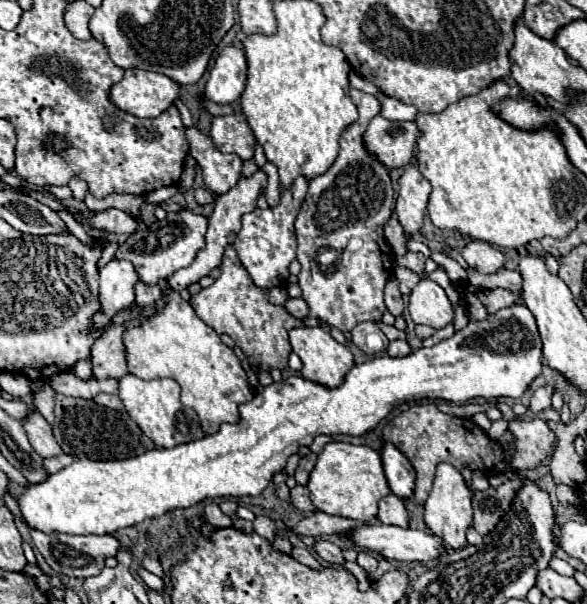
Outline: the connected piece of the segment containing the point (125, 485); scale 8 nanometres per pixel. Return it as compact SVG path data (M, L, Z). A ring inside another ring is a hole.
M518 305L518 307L508 307L508 309L502 309L502 311L496 311L494 315L490 315L490 319L486 321L476 321L476 323L468 323L462 331L456 331L450 339L426 349L418 349L418 351L412 351L410 355L406 357L388 357L388 355L382 355L382 357L374 357L372 361L366 361L362 365L354 365L348 375L344 377L344 383L338 385L338 387L324 387L320 383L312 383L304 377L288 377L280 383L272 383L268 387L264 387L250 403L242 403L240 407L240 421L238 423L224 423L220 427L220 431L216 435L206 435L198 441L190 441L190 443L184 443L184 445L176 445L172 449L152 449L152 451L146 451L144 455L138 455L134 459L122 459L122 461L90 461L90 459L78 459L74 461L72 465L64 467L62 471L54 473L54 475L48 475L46 481L42 483L34 483L34 485L28 485L26 491L18 497L18 507L20 507L20 513L22 513L22 519L28 527L32 529L38 529L42 533L68 533L68 535L108 535L108 533L116 533L118 529L122 527L130 527L130 525L136 525L144 519L152 519L152 517L160 517L172 509L182 509L182 507L190 507L190 505L196 505L200 503L202 499L206 497L242 497L242 495L260 495L266 485L272 481L272 475L280 469L286 467L286 461L292 453L298 451L300 445L310 445L312 439L320 433L324 435L334 435L334 433L342 433L342 435L364 435L366 431L374 429L388 413L390 409L394 409L396 405L400 403L406 403L406 401L414 401L414 399L446 399L446 401L452 401L452 403L466 403L474 397L484 397L484 399L492 399L492 397L522 397L522 393L528 389L528 385L540 375L542 371L542 343L540 343L540 335L538 335L538 327L536 327L536 319L534 315L530 315L530 311L526 311L526 305Z

